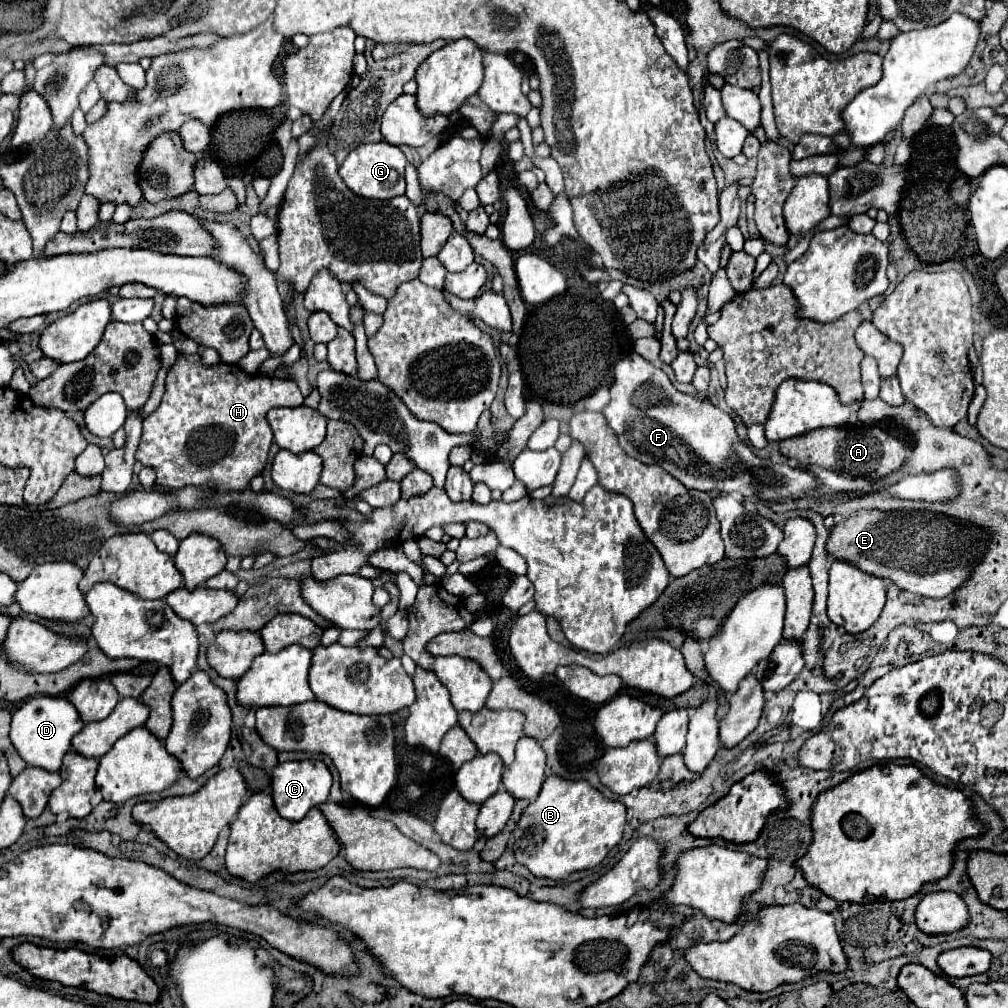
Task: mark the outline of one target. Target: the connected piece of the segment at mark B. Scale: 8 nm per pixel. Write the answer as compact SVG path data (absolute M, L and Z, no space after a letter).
M548 776L534 802L522 812L514 834L514 856L534 876L562 880L572 872L592 868L620 842L626 806L604 798L586 780Z

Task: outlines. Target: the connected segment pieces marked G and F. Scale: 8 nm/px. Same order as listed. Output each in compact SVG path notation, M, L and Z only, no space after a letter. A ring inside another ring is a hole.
M374 142L374 144L362 144L356 150L352 150L344 160L344 164L338 168L338 174L356 196L370 200L386 200L404 194L406 188L404 166L406 166L406 156L400 150L400 146L388 142Z
M638 352L614 364L612 400L604 408L610 428L620 436L624 452L644 464L658 464L686 488L710 492L738 492L760 500L784 502L814 494L816 482L794 464L774 464L754 456L752 448L738 438L736 422L708 398L696 398L678 392L668 376L656 364L644 360Z

